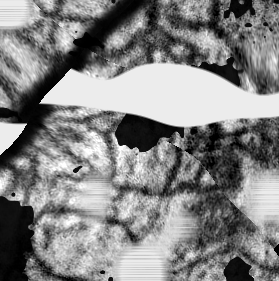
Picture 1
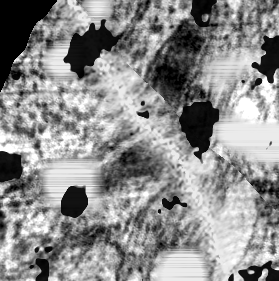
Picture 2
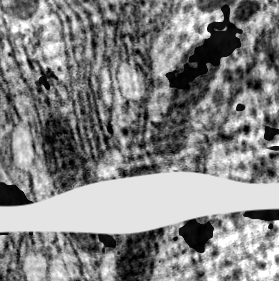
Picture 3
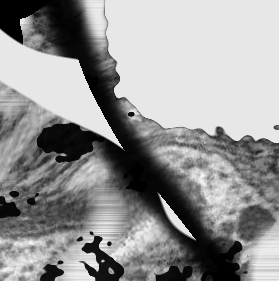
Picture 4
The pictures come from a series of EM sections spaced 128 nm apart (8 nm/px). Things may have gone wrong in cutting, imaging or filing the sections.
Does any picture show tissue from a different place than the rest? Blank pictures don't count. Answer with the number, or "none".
1

